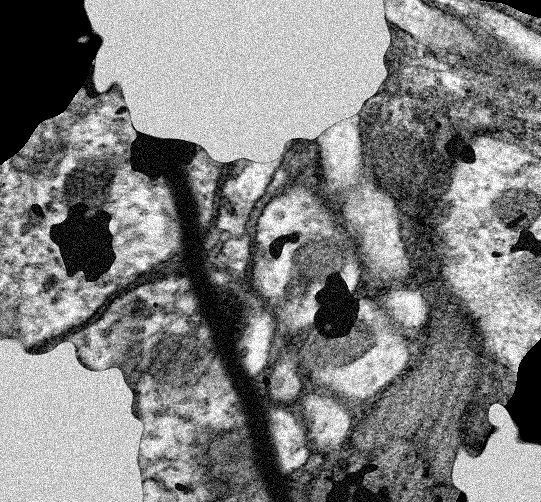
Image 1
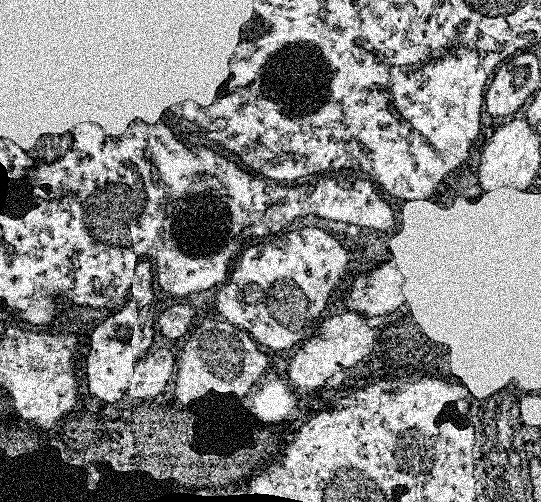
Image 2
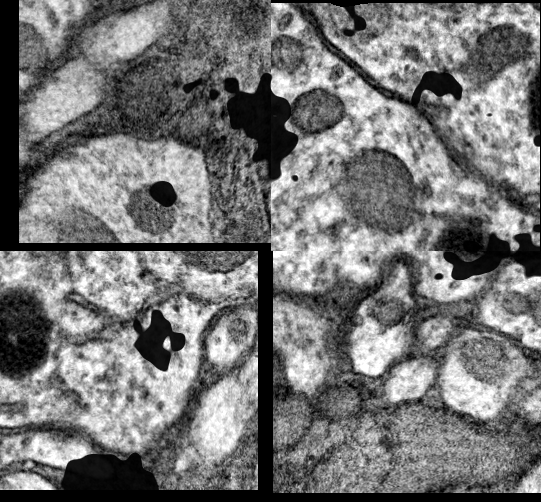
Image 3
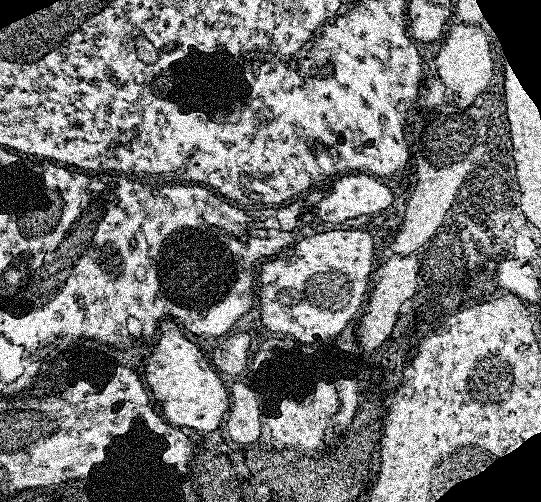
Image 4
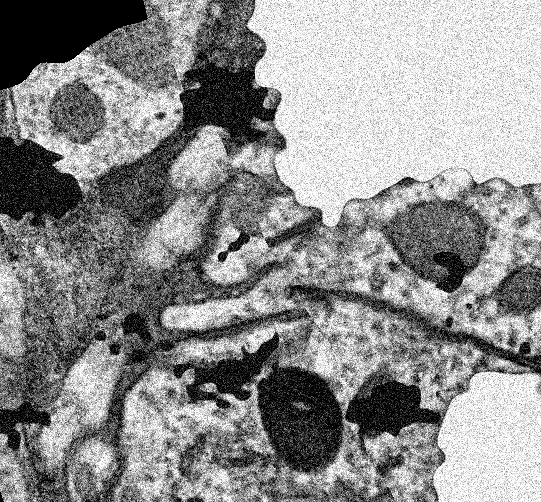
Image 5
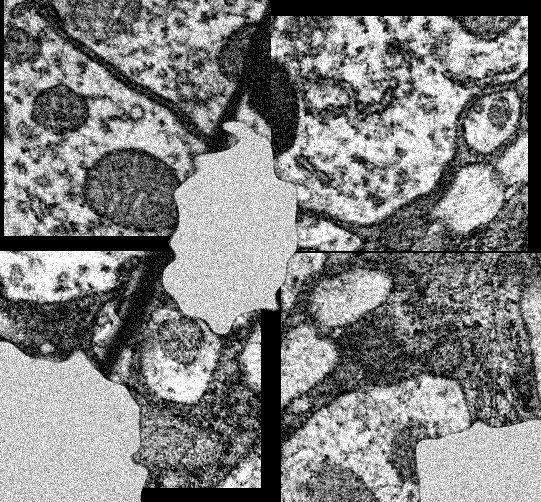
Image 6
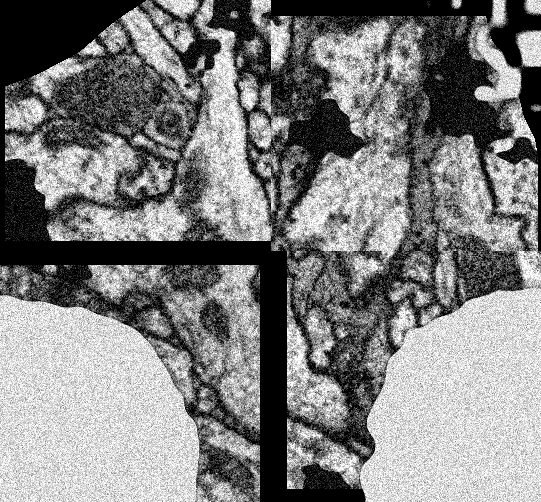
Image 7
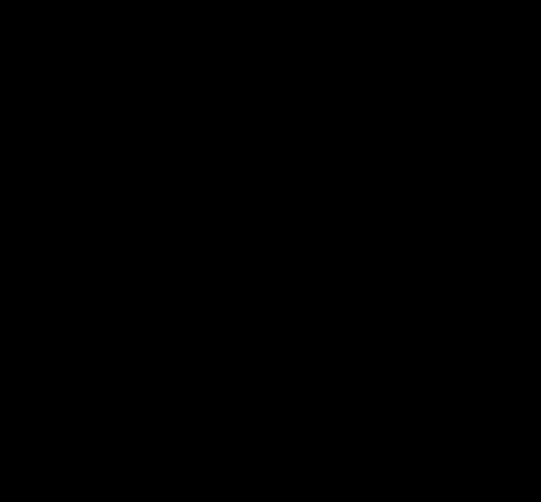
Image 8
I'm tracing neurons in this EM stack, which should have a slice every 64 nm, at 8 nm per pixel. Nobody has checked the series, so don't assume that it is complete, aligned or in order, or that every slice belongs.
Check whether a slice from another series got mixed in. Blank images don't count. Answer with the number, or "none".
7

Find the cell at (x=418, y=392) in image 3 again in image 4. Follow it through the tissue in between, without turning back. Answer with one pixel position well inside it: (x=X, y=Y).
(x=246, y=426)

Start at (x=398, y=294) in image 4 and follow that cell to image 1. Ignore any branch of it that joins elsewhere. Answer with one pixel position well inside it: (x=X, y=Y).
(x=371, y=212)

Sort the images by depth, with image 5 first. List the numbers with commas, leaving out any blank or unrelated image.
5, 6, 3, 2, 1, 4

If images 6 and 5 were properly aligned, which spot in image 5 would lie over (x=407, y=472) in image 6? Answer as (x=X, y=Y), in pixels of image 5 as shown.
(x=78, y=92)

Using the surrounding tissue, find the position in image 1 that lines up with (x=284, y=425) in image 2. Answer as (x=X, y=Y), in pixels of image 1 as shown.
(x=438, y=307)

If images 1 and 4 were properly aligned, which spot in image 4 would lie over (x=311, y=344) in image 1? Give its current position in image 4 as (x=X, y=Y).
(x=263, y=349)

